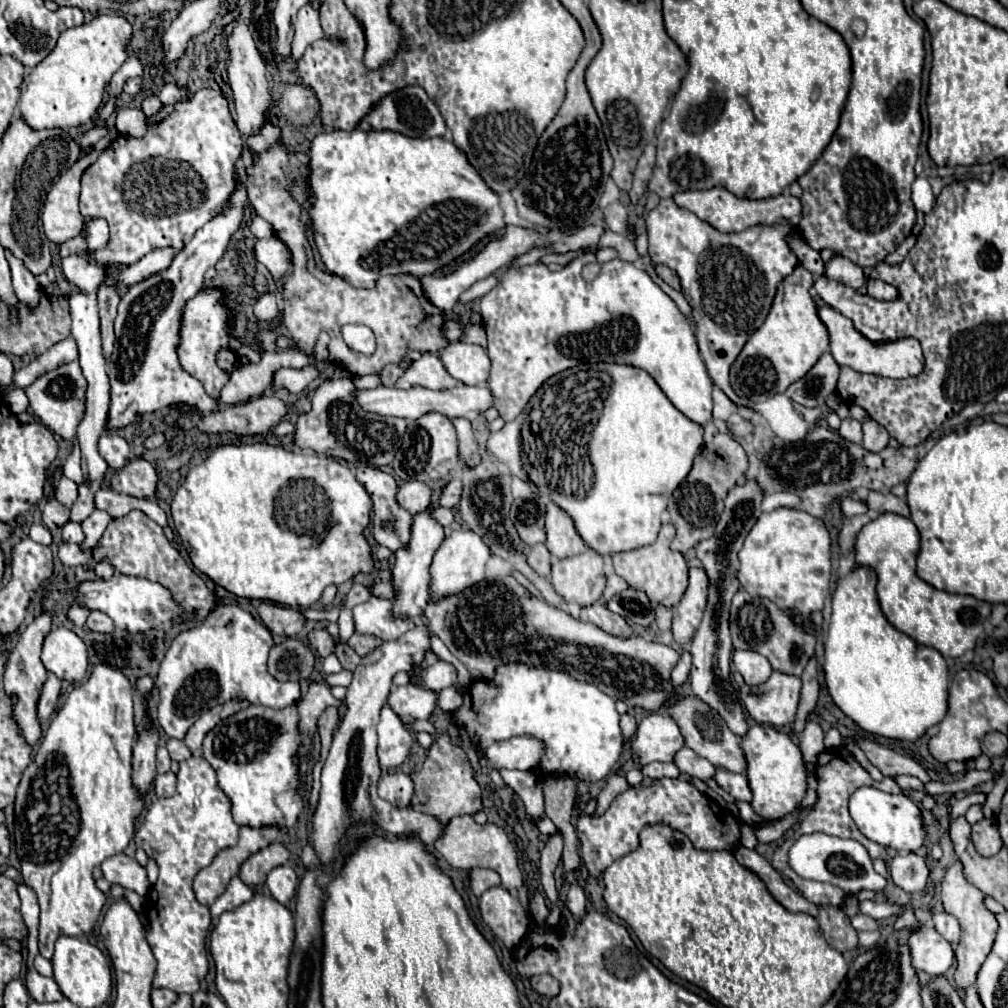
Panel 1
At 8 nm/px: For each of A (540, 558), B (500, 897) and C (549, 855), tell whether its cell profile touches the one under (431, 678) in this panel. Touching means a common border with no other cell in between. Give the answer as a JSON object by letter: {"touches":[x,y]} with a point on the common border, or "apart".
{"A":"apart","B":"apart","C":"apart"}

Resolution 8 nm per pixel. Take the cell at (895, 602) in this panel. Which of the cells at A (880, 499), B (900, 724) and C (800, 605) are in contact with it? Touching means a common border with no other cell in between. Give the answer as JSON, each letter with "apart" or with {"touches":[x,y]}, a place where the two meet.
{"A":{"touches":[893,513]},"B":{"touches":[889,621]},"C":"apart"}

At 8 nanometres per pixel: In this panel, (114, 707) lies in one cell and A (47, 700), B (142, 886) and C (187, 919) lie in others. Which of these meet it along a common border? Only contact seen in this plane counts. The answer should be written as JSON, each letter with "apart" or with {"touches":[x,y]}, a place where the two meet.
{"A":{"touches":[54,713]},"B":{"touches":[109,857]},"C":{"touches":[138,821]}}

